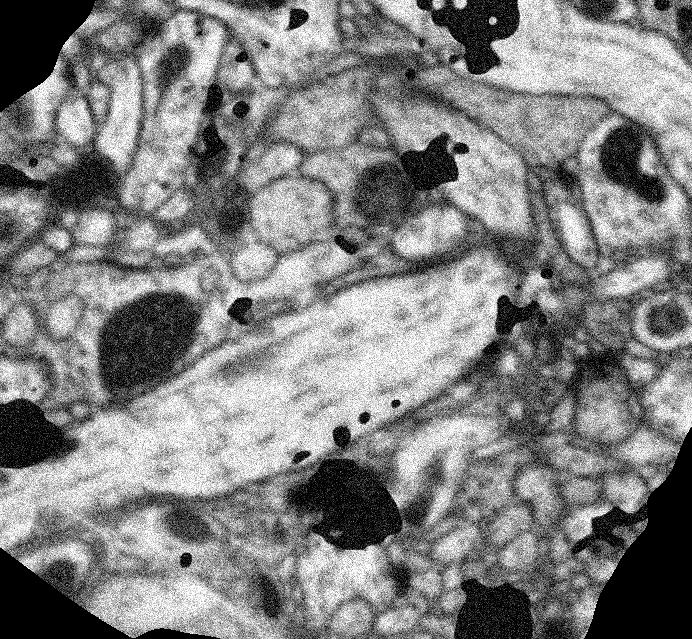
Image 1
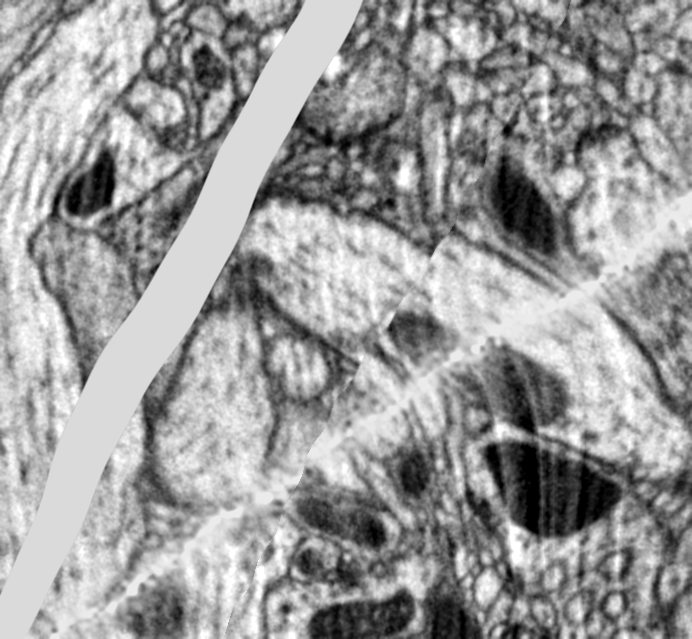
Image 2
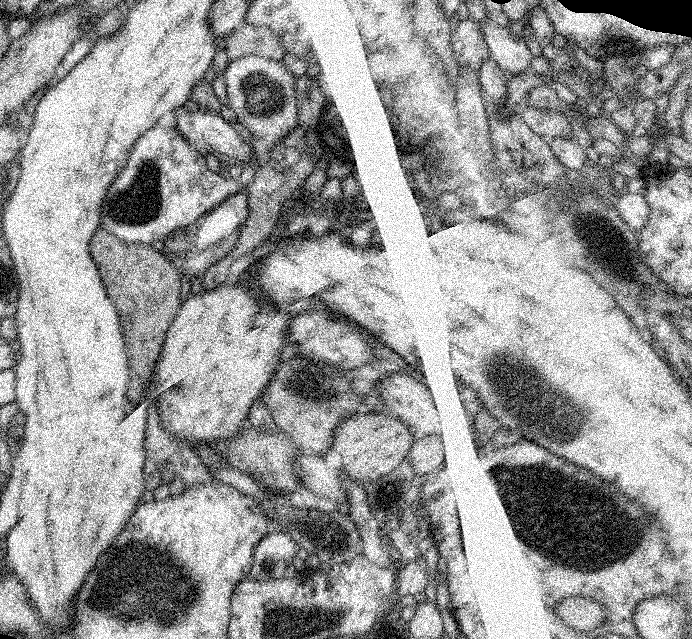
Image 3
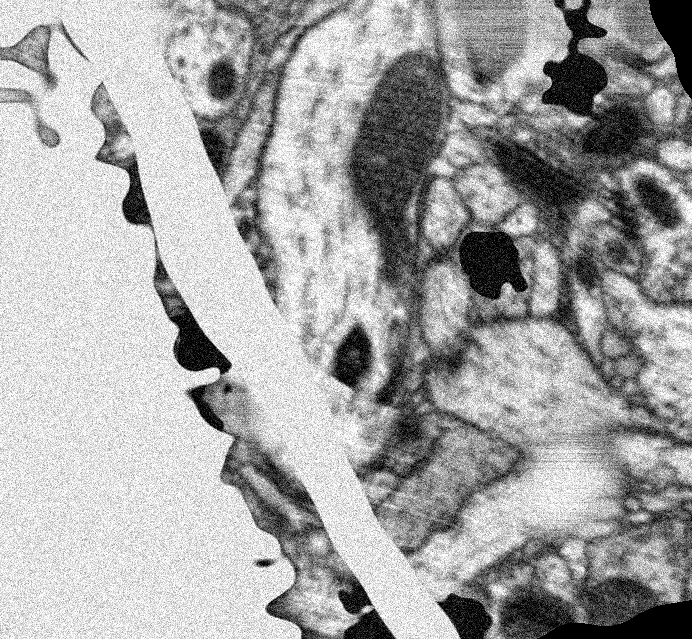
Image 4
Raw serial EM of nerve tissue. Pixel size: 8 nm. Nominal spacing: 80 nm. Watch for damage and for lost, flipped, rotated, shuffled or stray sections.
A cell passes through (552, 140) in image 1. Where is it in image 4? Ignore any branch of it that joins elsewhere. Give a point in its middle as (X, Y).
(464, 458)

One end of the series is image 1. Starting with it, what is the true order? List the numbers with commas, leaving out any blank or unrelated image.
1, 3, 2, 4

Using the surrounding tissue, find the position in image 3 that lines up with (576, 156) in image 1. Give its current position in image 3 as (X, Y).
(155, 250)

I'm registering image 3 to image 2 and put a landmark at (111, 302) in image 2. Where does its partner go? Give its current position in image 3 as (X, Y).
(154, 312)

